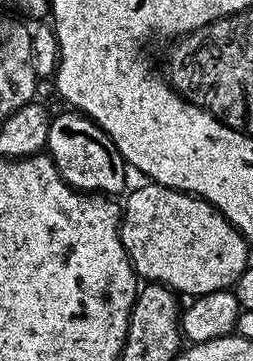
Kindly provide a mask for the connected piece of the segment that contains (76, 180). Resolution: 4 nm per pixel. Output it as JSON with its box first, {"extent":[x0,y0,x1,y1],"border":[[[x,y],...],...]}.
{"extent":[45,111,129,194],"border":[[[63,111],[67,112],[61,113],[60,116],[52,115],[45,149],[46,155],[54,160],[63,181],[88,194],[115,194],[111,192],[119,191],[122,193],[128,187],[129,165],[109,138],[109,134],[105,134],[101,126],[82,112]]]}

